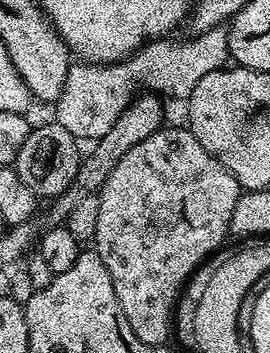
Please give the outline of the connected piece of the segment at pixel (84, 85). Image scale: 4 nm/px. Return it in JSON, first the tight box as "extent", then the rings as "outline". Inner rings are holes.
{"extent":[54,27,231,141],"outline":[[[225,27],[193,35],[192,39],[183,43],[167,42],[164,38],[157,39],[120,62],[76,62],[69,65],[66,84],[54,103],[54,120],[79,141],[97,141],[109,132],[118,116],[130,105],[134,90],[140,84],[149,91],[186,100],[203,77],[223,69],[231,59]]]}

